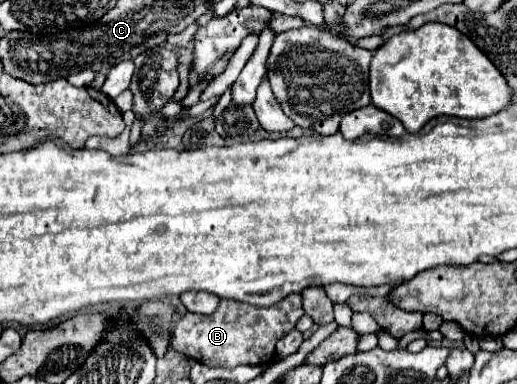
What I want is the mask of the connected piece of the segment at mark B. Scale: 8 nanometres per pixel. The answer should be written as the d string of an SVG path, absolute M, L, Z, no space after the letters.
M291 293L285 301L269 309L253 309L239 301L221 301L211 315L185 313L173 331L171 347L209 367L239 367L239 365L267 365L275 359L275 343L295 329L297 319L303 315L301 294Z

